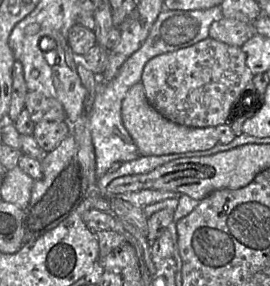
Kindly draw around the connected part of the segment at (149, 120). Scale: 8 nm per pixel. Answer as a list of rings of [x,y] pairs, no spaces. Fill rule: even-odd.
[[[141,82],[133,85],[122,102],[122,122],[136,144],[140,156],[158,156],[213,148],[218,141],[216,127],[189,127],[161,115],[148,101]]]

